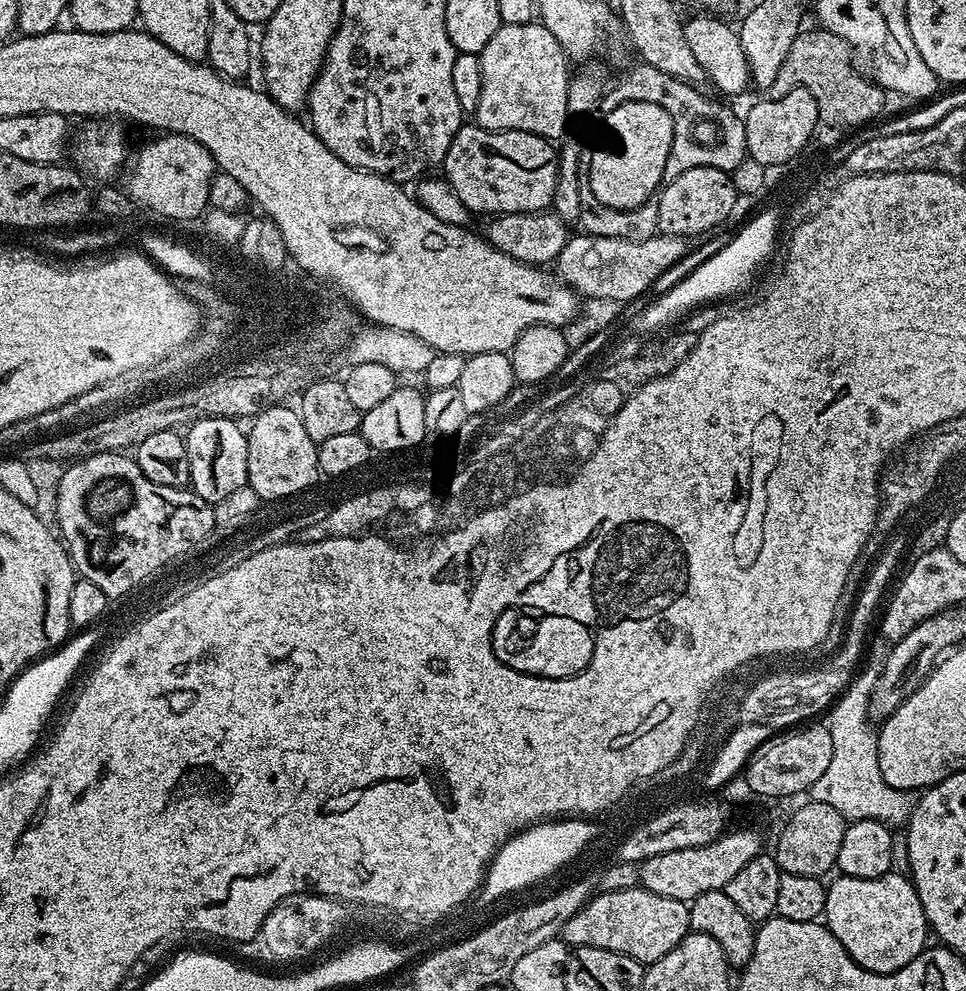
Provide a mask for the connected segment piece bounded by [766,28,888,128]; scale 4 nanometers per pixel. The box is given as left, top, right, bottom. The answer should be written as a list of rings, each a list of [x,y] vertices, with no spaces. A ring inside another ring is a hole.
[[[825,28],[803,29],[796,36],[774,82],[766,90],[767,99],[781,99],[794,88],[810,91],[818,104],[819,118],[823,125],[836,128],[854,128],[877,121],[884,113],[887,93],[869,77],[865,78],[854,68],[854,50],[845,39]]]

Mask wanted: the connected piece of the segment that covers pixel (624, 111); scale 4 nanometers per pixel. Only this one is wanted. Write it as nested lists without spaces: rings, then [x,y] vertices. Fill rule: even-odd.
[[[650,98],[624,102],[608,114],[614,124],[624,124],[624,152],[620,148],[624,180],[632,180],[632,190],[638,194],[638,200],[644,202],[651,199],[665,179],[670,152],[674,150],[674,128],[670,114]]]

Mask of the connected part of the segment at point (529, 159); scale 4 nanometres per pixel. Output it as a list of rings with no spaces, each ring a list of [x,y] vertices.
[[[469,122],[454,134],[442,165],[442,176],[469,213],[542,212],[552,207],[558,178],[557,155],[557,149],[538,134],[491,132]]]

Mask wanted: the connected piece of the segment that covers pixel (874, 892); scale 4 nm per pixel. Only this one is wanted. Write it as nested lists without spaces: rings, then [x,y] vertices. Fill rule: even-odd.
[[[899,871],[887,872],[878,878],[854,878],[853,876],[835,877],[833,884],[827,885],[826,906],[822,917],[823,923],[842,942],[842,946],[850,954],[858,966],[871,972],[896,972],[906,966],[918,954],[923,952],[930,940],[928,919],[922,910],[922,902],[918,898],[916,888],[907,875],[899,876]]]

